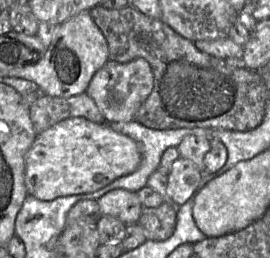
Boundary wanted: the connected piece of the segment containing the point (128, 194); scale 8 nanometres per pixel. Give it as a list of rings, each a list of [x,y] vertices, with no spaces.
[[[115,189],[97,201],[102,215],[112,216],[126,225],[138,224],[143,206],[136,192]]]

